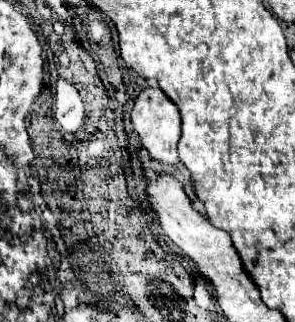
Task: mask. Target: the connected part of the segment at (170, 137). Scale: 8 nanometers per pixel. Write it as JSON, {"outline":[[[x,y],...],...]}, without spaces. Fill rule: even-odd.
{"outline":[[[146,88],[138,94],[134,108],[132,108],[132,124],[134,130],[140,136],[142,146],[150,152],[150,156],[162,164],[168,166],[178,166],[180,158],[178,158],[178,140],[180,140],[180,112],[176,108],[174,102],[168,100],[168,96],[160,90],[160,88]]]}

